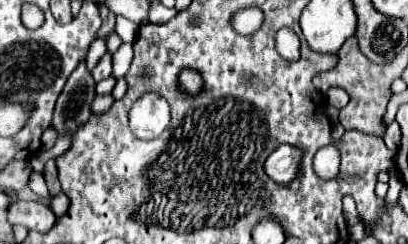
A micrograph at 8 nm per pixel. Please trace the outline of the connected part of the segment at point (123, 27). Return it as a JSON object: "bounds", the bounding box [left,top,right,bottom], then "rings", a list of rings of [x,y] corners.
{"bounds":[115,16,139,44],"rings":[[[117,16],[117,26],[115,26],[115,32],[121,36],[121,40],[123,40],[123,42],[133,44],[133,42],[135,42],[135,38],[137,38],[139,26],[137,26],[137,24],[133,24],[133,22],[131,22],[131,20],[127,20],[127,18]]]}

